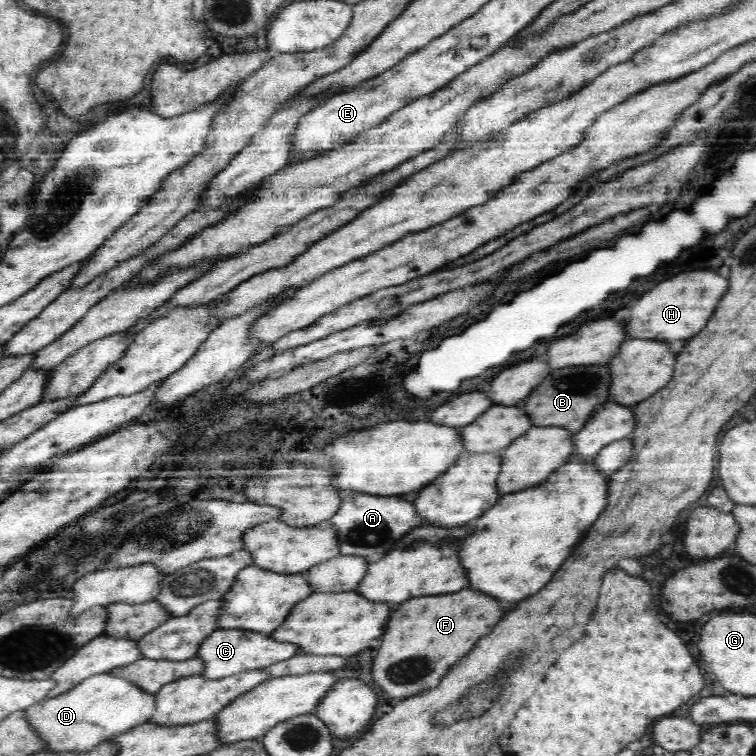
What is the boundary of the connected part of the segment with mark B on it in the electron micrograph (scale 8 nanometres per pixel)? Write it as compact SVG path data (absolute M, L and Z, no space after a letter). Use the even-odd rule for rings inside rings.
M592 364L590 368L558 368L545 376L526 397L521 407L526 410L530 423L538 427L561 427L570 433L578 433L590 418L586 412L595 412L596 404L606 403L606 368L602 364Z

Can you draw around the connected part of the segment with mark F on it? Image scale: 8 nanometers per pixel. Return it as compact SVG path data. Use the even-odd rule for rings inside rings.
M462 590L450 596L426 596L422 600L410 600L410 604L402 604L396 612L392 612L388 620L388 628L382 636L382 644L378 652L373 654L371 673L374 682L392 698L414 696L414 692L422 692L422 688L430 688L430 684L438 684L442 676L466 654L474 644L490 632L490 628L498 622L502 610L496 600L486 600L486 596L478 596L478 592Z

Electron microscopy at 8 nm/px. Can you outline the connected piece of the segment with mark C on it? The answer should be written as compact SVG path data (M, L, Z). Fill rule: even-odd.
M219 628L202 640L197 648L197 658L202 662L200 674L208 680L218 680L252 669L264 669L266 665L286 660L298 653L302 652L294 644L276 642L276 640L272 640L271 636L264 636L264 633L246 629Z

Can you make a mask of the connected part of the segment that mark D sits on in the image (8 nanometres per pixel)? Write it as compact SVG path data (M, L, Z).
M110 672L89 676L55 697L25 708L26 720L45 742L49 752L88 752L113 736L150 723L155 708L154 694Z

